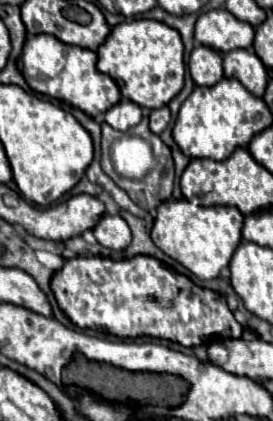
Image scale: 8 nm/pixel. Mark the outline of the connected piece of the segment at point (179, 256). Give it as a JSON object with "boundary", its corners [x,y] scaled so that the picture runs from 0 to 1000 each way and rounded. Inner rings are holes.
{"boundary":[[[634,473],[582,487],[553,563],[604,606],[656,620],[729,663],[788,663],[839,629],[853,596],[883,577],[883,539],[890,511],[868,492],[722,492],[678,473]]]}

